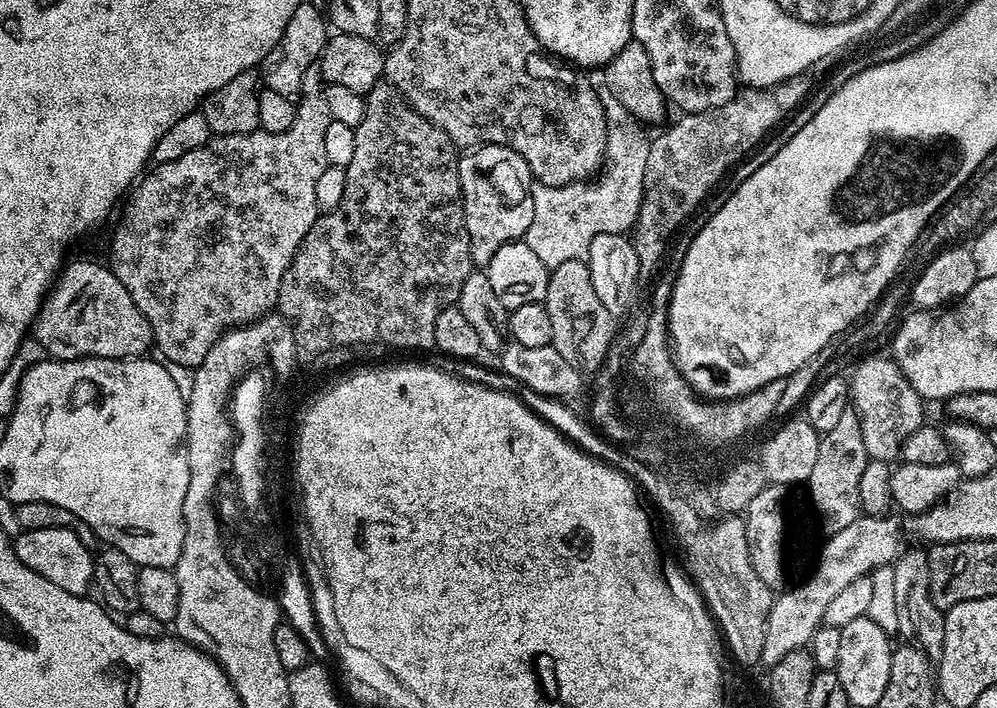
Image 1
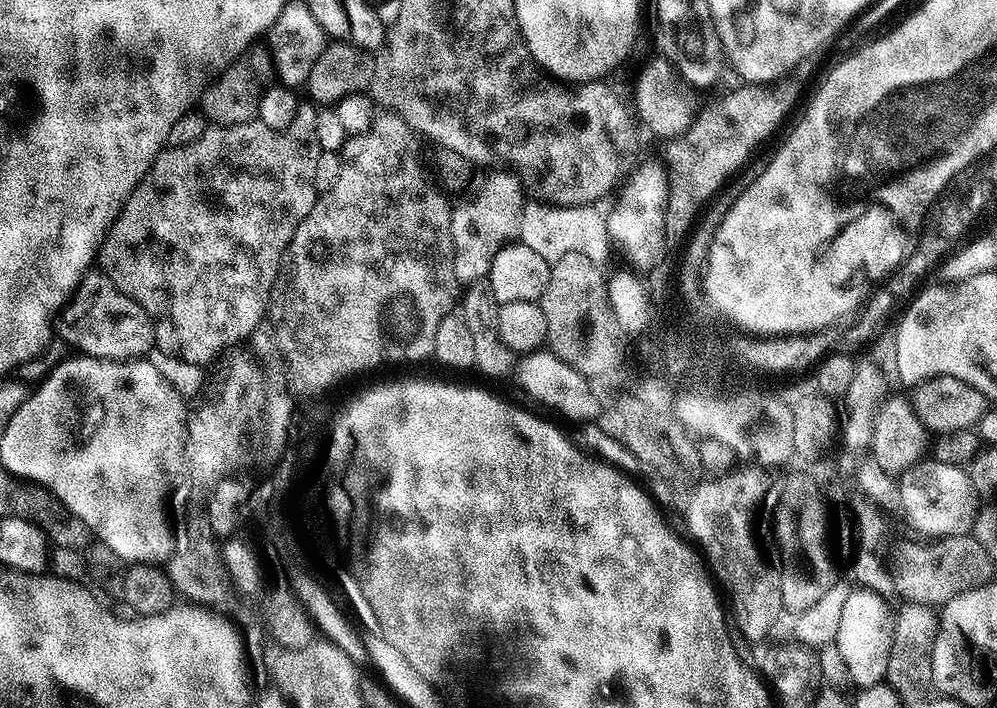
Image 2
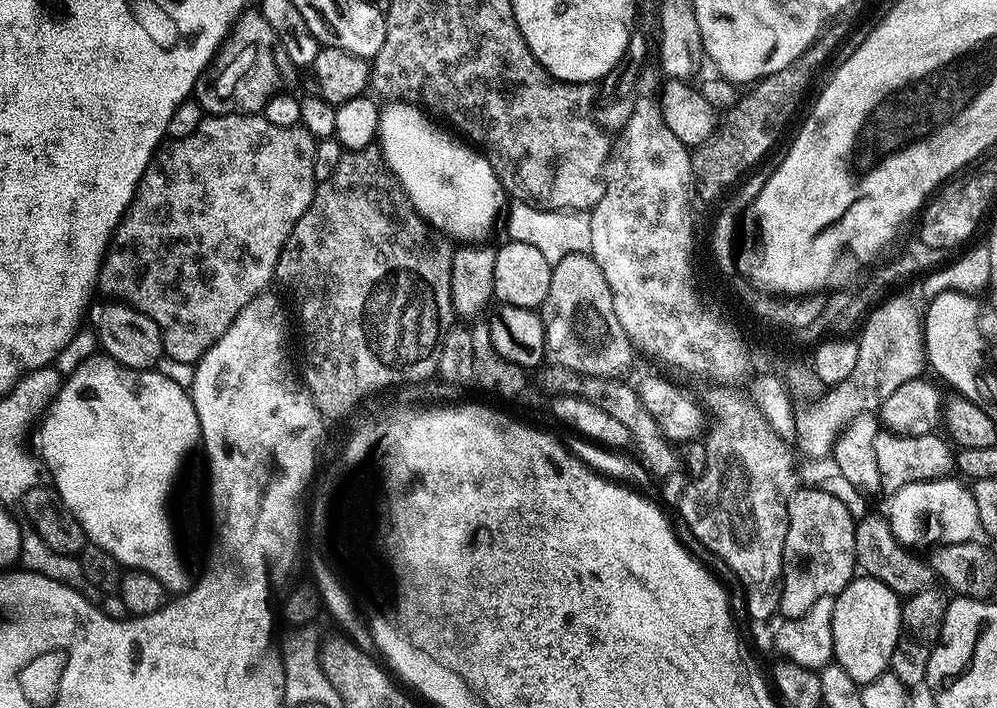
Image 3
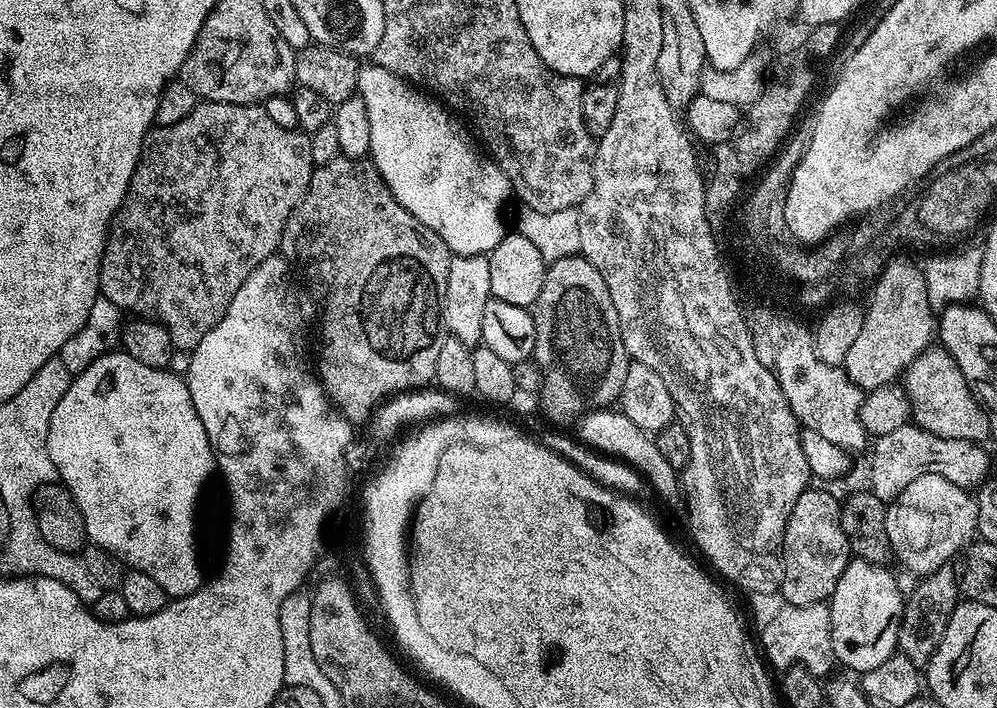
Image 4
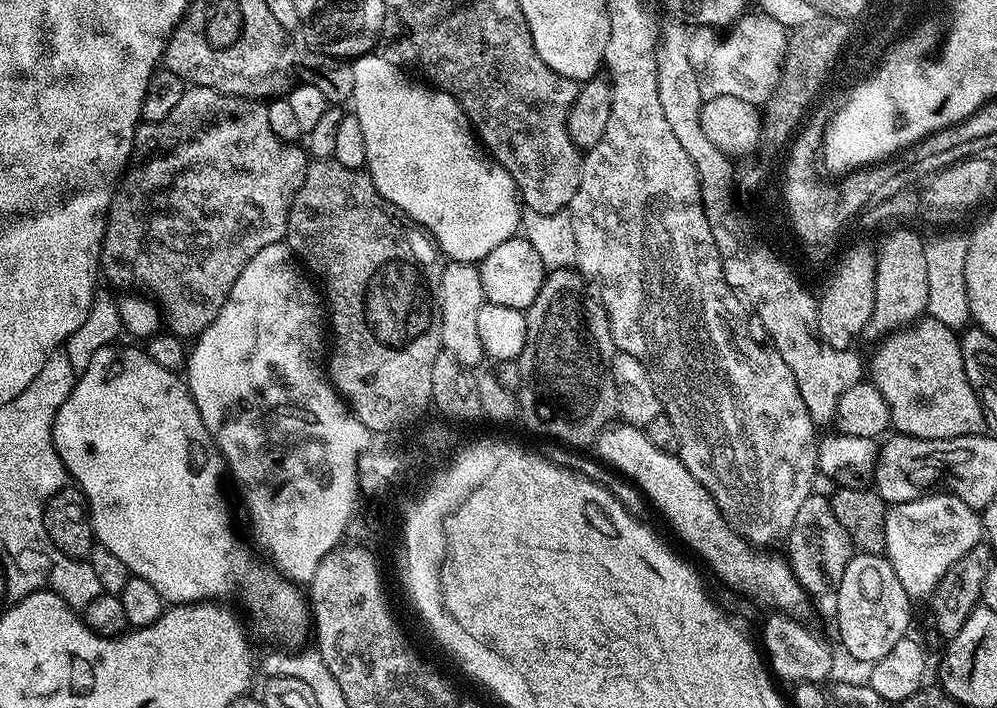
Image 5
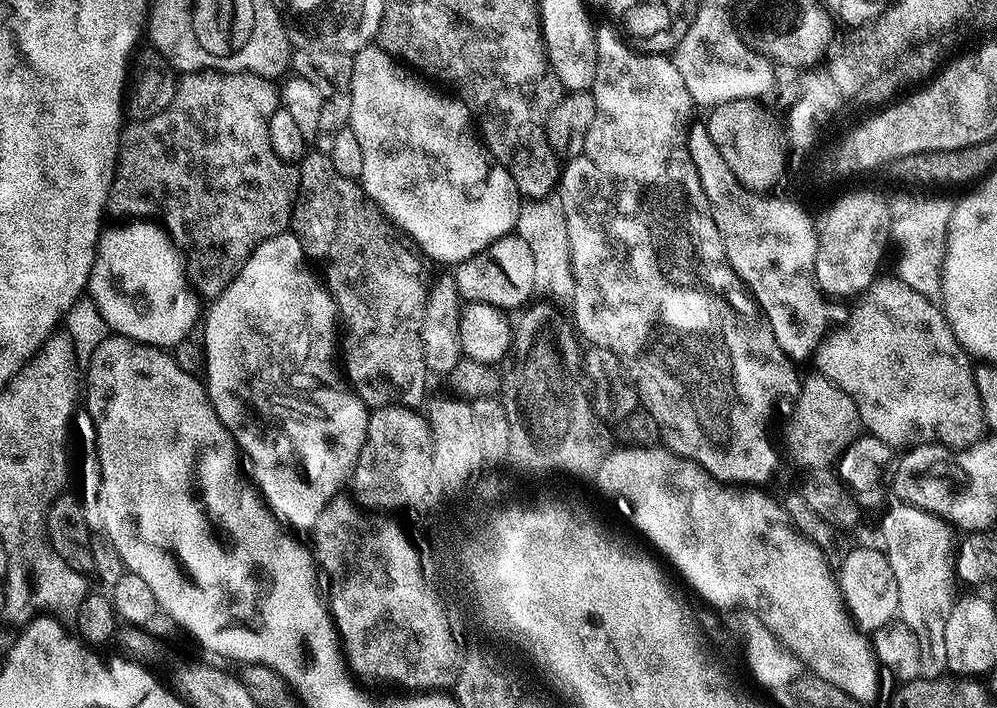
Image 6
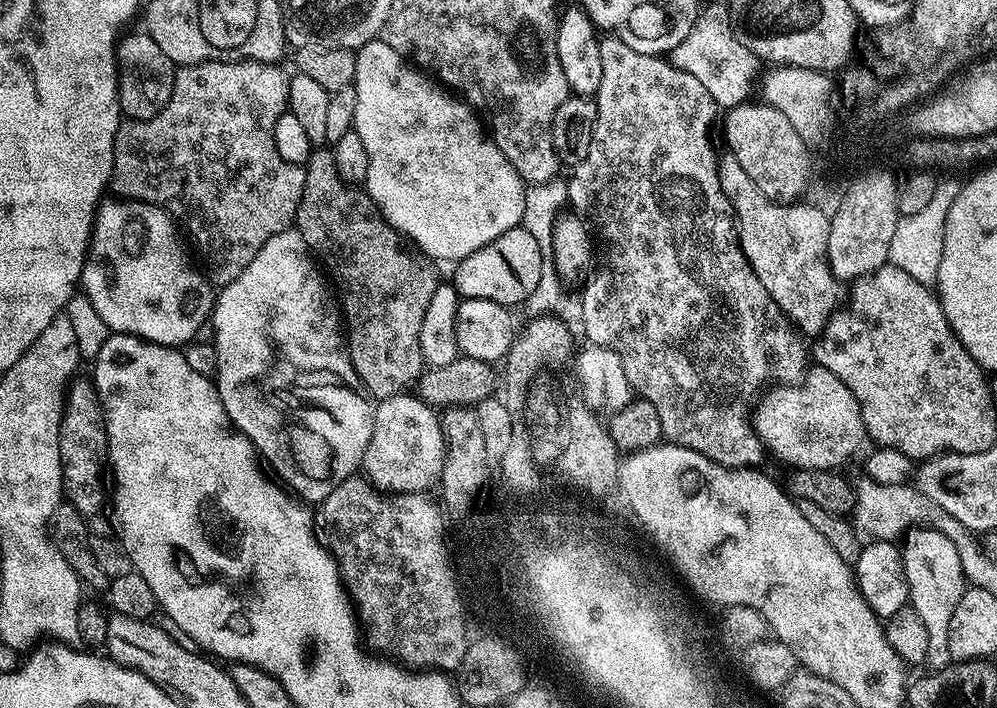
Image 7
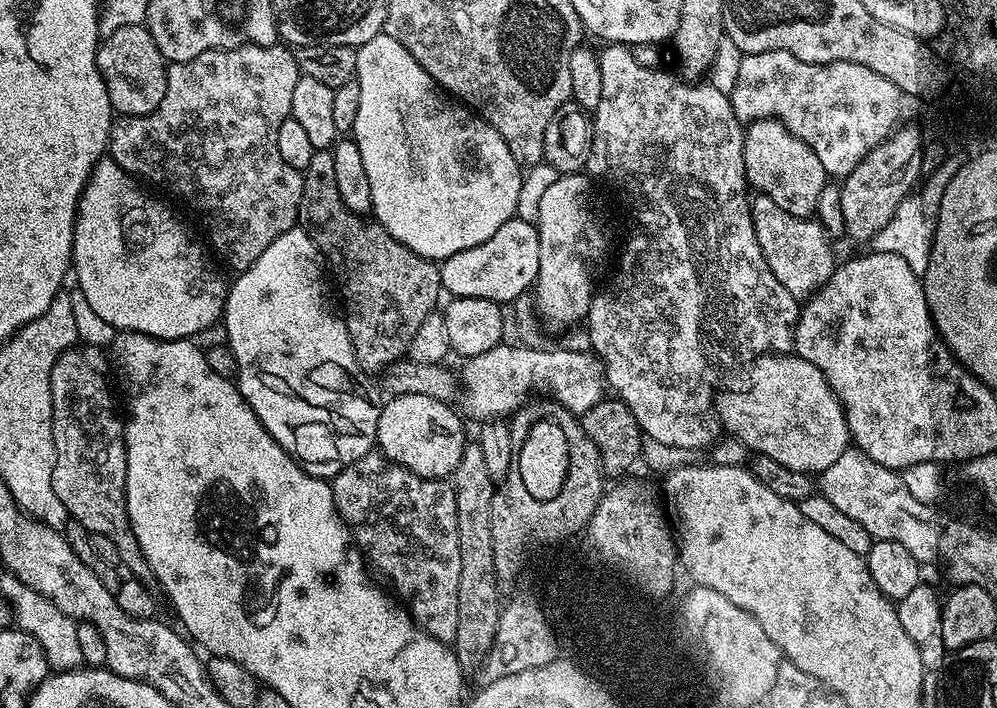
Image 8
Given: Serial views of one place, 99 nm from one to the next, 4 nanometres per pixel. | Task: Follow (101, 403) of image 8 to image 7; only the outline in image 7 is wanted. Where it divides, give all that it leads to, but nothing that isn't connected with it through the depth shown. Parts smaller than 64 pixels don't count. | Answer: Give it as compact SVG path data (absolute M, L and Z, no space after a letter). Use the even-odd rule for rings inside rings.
M85 378L85 380L73 379L71 383L67 385L64 394L64 414L60 418L60 477L64 480L64 496L67 503L72 504L78 509L78 511L86 518L93 518L104 508L104 472L106 476L106 465L108 464L108 433L106 431L106 416L100 406L100 397L96 394L96 385L91 379Z

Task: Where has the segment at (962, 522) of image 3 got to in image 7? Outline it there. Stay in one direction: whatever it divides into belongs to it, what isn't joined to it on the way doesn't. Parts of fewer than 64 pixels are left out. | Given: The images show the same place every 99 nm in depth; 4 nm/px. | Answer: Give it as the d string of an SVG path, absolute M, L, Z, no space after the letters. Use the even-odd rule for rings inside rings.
M913 526L903 537L902 555L910 607L922 618L922 622L926 622L926 632L932 644L932 652L935 657L940 657L944 643L948 641L950 614L954 614L954 606L958 606L958 598L962 598L966 587L958 550L954 542L946 538L946 534L933 528Z

